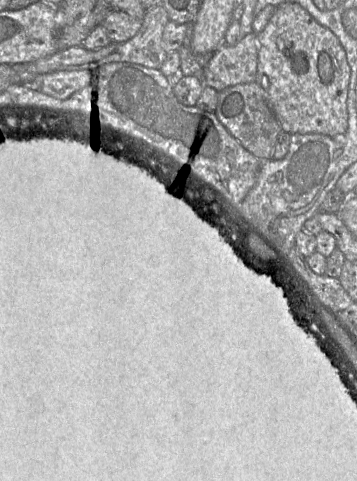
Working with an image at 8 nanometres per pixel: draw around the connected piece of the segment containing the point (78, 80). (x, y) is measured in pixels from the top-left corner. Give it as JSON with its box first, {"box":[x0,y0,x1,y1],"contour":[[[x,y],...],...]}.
{"box":[27,70,88,99],"contour":[[[64,70],[38,75],[27,86],[56,99],[65,99],[88,83],[88,71]]]}

